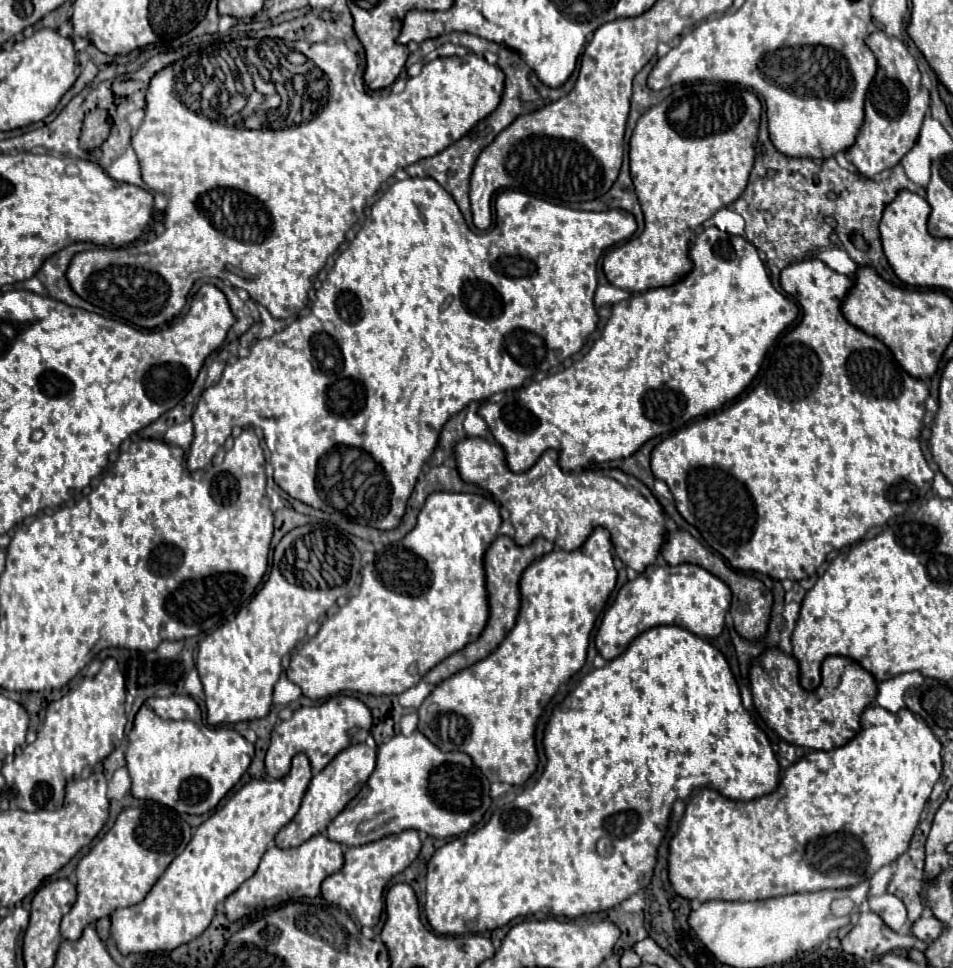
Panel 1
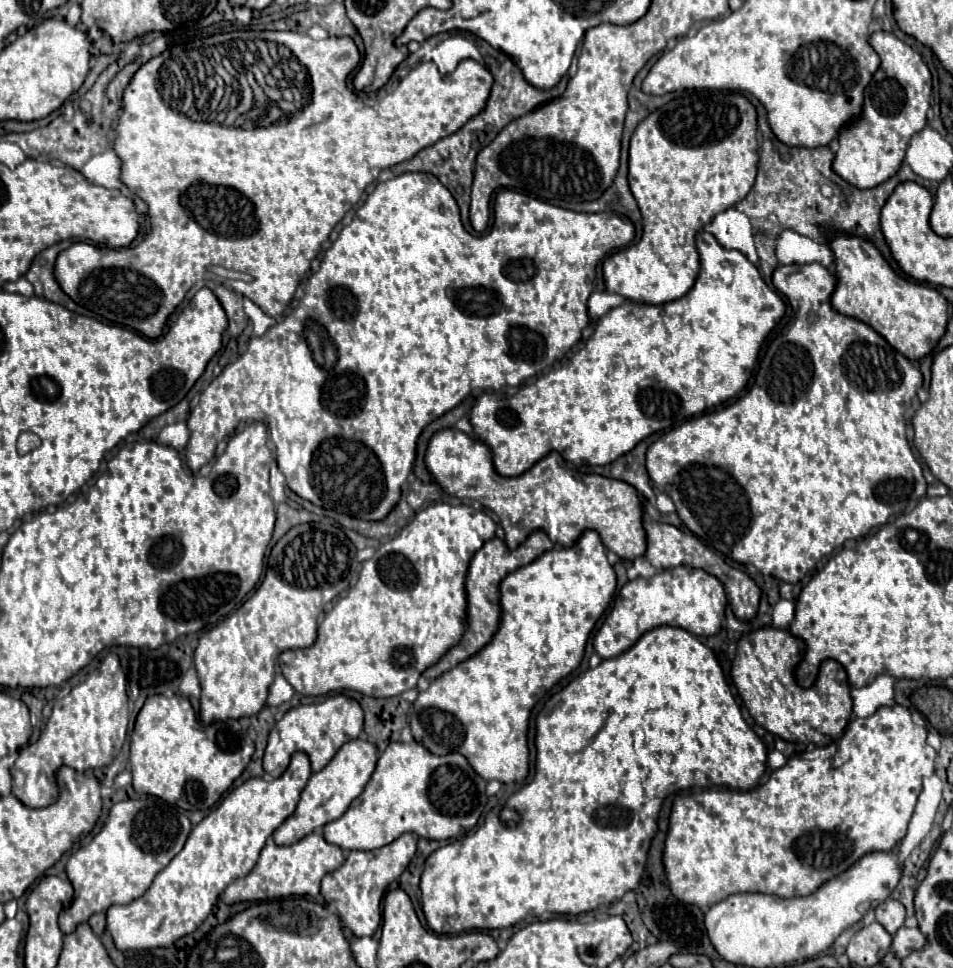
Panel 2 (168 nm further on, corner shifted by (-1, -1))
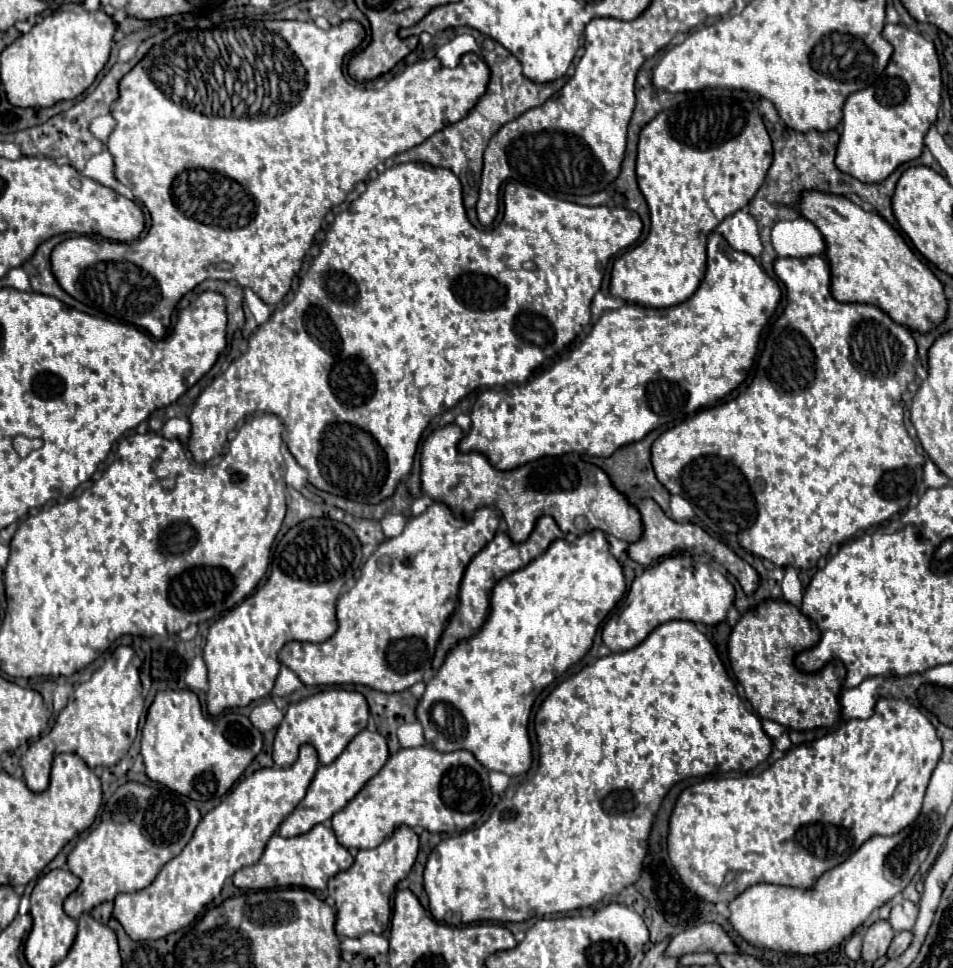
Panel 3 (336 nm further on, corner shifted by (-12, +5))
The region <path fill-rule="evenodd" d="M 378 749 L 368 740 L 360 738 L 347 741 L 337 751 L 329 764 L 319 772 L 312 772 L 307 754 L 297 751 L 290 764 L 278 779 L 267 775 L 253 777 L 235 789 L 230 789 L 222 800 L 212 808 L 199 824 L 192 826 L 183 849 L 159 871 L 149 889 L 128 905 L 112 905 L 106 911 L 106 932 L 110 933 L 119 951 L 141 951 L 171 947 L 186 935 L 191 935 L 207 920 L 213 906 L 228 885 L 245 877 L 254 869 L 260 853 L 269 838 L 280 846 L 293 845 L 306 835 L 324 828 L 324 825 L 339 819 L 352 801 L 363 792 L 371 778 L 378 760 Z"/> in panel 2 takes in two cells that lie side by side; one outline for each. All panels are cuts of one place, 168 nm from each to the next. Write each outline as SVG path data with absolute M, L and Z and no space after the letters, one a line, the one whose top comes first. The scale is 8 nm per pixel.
M360 738L347 741L337 751L329 764L319 772L312 772L309 781L301 792L295 811L273 832L272 840L280 846L293 845L306 835L324 828L324 825L339 819L352 801L363 792L371 778L378 760L378 749L368 740Z
M297 751L291 756L290 764L278 779L267 775L253 777L235 789L230 789L222 800L212 808L199 824L192 826L183 849L173 860L159 871L149 889L128 905L112 905L106 911L106 932L110 933L119 951L141 951L155 948L171 947L186 935L191 935L207 920L213 906L220 900L220 895L228 885L245 877L254 869L266 841L273 832L295 811L301 792L306 787L312 774L307 754Z

